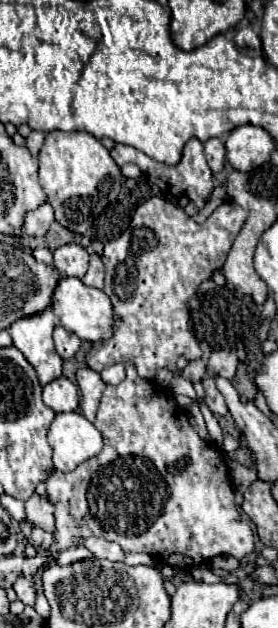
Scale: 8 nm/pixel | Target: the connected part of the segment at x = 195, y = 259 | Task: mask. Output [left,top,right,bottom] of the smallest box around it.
[86,197,246,381]

